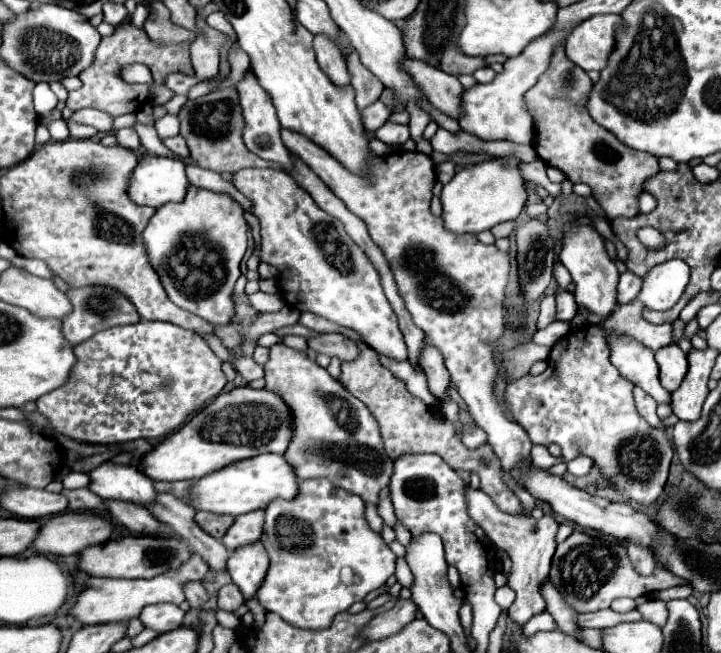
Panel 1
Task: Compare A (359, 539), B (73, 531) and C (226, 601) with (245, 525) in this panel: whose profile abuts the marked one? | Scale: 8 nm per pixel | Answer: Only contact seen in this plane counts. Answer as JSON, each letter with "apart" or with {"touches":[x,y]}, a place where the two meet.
{"A":{"touches":[263,524]},"B":"apart","C":"apart"}

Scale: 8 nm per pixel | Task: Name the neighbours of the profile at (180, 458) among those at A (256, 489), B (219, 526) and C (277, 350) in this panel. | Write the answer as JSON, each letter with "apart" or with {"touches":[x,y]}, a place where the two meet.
{"A":{"touches":[235,460]},"B":"apart","C":{"touches":[290,414]}}

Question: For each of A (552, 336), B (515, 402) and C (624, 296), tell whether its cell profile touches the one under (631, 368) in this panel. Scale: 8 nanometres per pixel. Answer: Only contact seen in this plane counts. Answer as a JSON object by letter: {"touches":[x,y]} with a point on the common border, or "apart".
{"A":"apart","B":{"touches":[615,365]},"C":"apart"}

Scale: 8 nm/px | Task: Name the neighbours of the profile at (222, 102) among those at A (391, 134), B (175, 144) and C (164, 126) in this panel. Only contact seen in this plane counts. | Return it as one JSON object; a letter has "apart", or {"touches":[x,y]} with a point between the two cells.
{"A":"apart","B":{"touches":[186,144]},"C":{"touches":[179,124]}}

